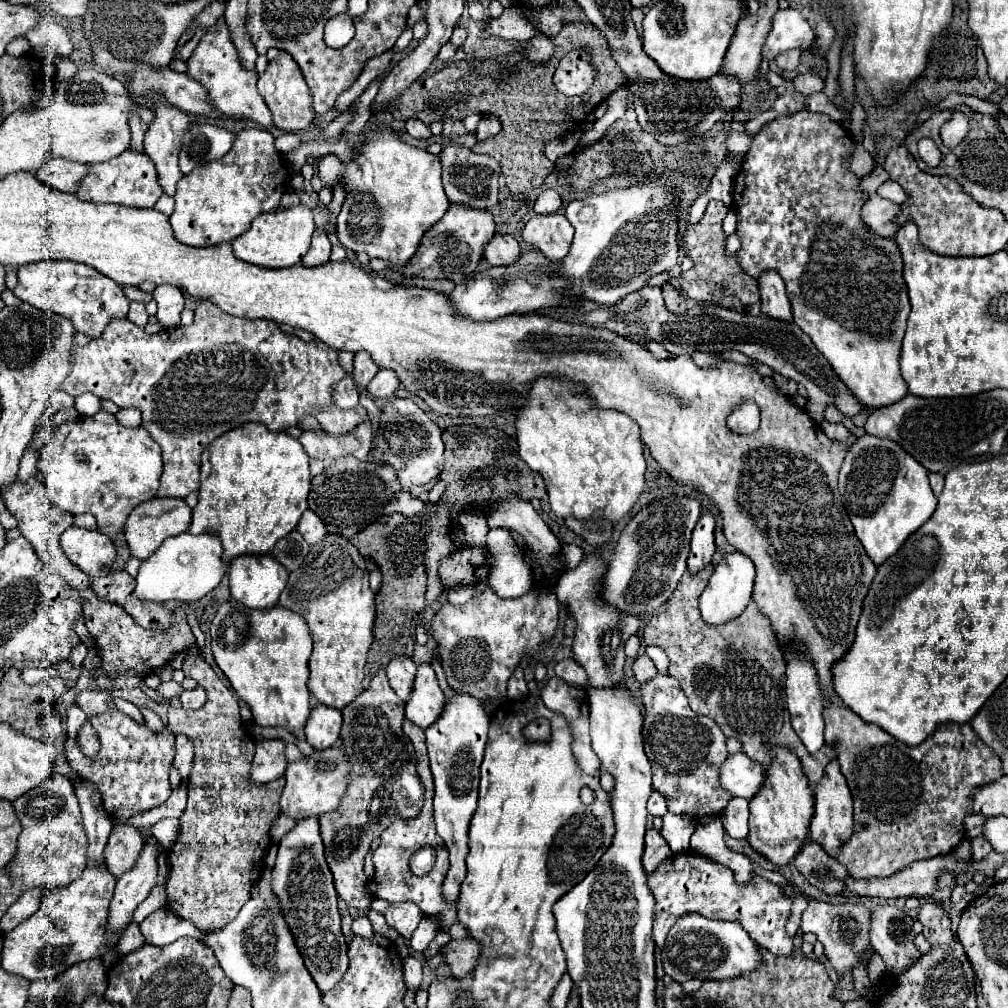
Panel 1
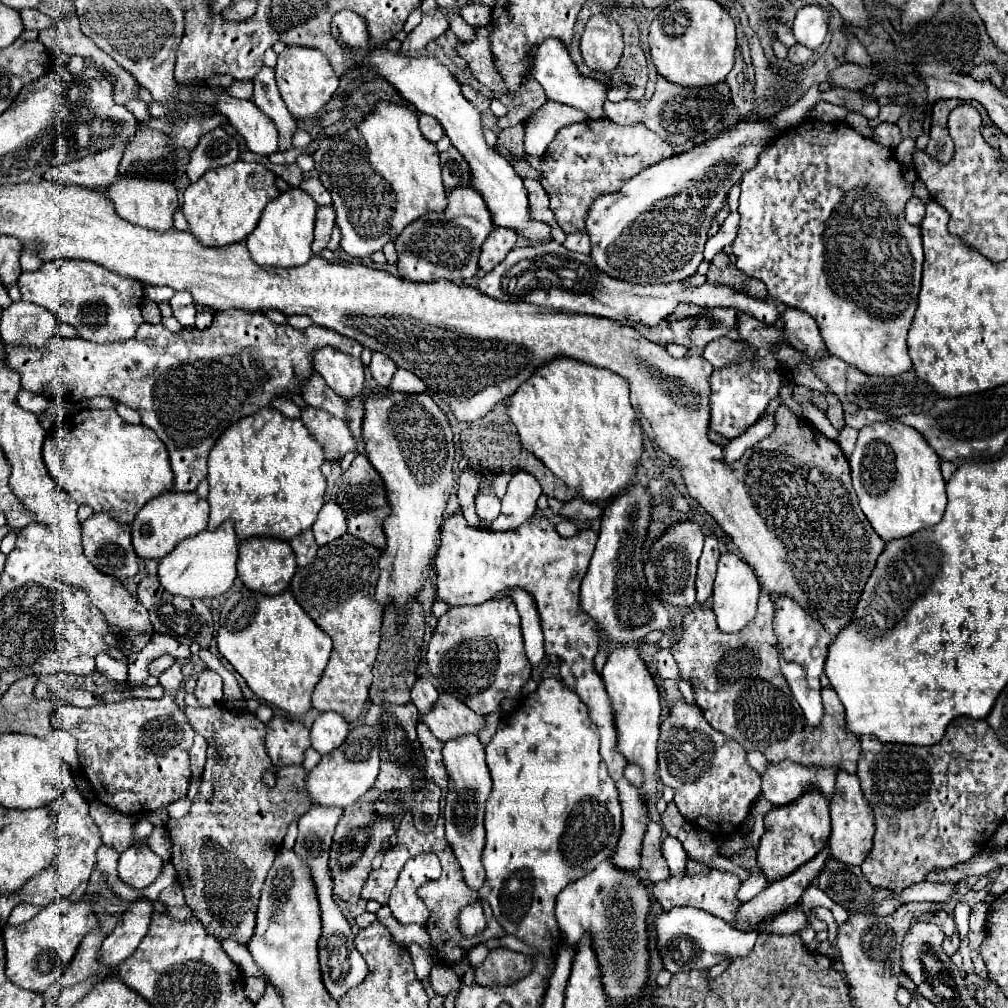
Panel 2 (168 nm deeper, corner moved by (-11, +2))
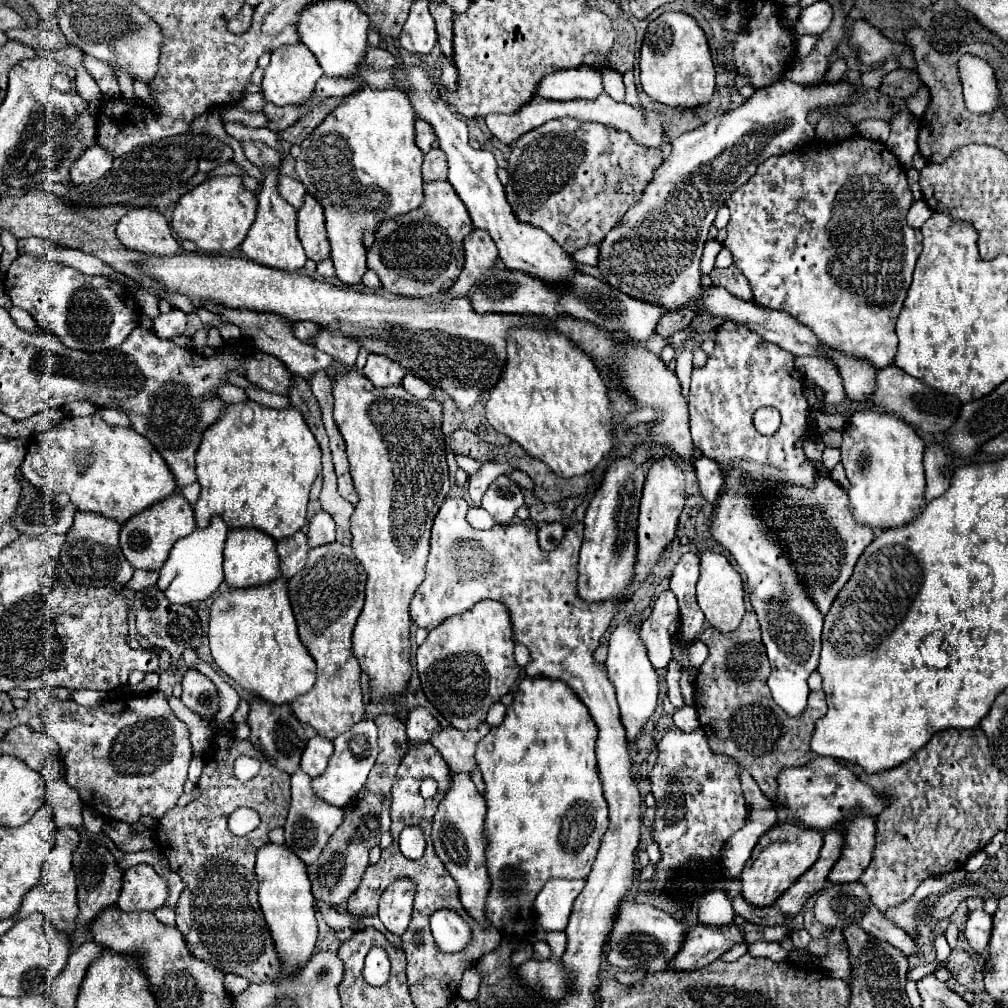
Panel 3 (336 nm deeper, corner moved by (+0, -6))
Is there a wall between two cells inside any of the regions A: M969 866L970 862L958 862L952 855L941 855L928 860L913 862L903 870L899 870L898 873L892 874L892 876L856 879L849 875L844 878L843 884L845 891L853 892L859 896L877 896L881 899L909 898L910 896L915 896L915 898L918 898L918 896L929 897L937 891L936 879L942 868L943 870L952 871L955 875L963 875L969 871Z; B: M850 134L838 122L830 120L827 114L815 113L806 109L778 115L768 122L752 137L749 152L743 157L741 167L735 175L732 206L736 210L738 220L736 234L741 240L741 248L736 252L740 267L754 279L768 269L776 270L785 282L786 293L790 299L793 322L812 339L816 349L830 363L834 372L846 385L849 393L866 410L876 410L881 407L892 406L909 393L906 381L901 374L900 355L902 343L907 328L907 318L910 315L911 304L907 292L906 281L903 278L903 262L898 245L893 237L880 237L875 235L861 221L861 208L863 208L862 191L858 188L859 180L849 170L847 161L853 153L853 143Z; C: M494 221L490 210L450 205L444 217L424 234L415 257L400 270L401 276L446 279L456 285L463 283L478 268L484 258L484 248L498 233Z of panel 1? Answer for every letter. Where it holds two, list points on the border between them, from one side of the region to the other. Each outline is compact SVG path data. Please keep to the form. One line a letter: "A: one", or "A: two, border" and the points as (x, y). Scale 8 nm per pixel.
A: one
B: one
C: one

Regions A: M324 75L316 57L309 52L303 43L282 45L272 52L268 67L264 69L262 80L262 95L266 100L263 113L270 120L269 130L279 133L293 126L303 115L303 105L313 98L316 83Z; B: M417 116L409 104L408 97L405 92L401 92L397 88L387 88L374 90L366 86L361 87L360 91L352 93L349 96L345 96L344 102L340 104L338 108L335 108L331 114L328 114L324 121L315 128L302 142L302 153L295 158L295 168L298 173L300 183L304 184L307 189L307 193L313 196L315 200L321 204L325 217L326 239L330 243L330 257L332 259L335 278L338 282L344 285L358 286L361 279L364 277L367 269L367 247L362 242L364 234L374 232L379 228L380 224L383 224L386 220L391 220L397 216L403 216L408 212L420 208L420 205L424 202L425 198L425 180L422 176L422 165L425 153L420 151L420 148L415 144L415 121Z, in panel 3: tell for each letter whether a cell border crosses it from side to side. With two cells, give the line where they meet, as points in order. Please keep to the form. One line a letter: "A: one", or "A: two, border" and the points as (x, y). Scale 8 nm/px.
A: two, border (267, 103), (280, 106), (302, 105)
B: one

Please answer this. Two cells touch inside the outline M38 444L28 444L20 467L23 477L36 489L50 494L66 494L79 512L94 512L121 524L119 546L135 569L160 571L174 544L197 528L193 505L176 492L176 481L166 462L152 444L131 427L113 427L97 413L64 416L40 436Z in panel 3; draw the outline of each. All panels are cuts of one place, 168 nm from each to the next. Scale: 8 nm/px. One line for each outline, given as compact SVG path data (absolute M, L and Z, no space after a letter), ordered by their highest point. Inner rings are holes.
M97 413L64 416L40 438L38 444L28 444L20 467L23 477L36 489L68 495L79 512L94 512L124 525L132 516L176 492L173 472L146 438L131 427L106 424Z
M175 492L136 516L132 516L124 525L121 525L119 546L122 555L133 568L160 571L174 544L192 534L196 528L193 505L182 496L181 492Z

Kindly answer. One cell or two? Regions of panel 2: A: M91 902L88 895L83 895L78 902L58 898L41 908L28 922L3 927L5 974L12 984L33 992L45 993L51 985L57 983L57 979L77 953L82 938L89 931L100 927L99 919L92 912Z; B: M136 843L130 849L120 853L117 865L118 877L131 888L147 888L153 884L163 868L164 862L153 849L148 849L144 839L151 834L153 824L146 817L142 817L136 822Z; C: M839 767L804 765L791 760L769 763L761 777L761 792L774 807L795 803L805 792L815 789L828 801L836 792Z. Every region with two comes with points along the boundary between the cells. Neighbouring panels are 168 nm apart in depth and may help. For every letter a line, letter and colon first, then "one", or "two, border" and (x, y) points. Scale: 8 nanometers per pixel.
A: one
B: one
C: one

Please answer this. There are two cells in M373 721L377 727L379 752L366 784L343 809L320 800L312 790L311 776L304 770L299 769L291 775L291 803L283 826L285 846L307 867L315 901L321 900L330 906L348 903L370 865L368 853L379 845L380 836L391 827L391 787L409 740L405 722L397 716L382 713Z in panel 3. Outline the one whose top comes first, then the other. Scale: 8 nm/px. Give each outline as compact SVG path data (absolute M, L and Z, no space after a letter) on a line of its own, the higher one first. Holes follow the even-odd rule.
M378 714L374 718L377 727L378 754L373 767L366 779L366 784L352 800L343 807L342 823L328 843L322 849L320 857L314 864L307 867L315 901L327 902L330 906L347 904L348 899L356 892L364 872L369 866L368 853L380 843L380 836L391 827L391 787L396 777L401 760L409 746L405 722L392 714Z
M302 769L297 770L295 774L291 775L291 803L287 822L283 826L285 846L292 850L306 867L314 864L328 843L328 839L342 823L343 815L343 809L332 806L316 796L311 787L310 775Z

